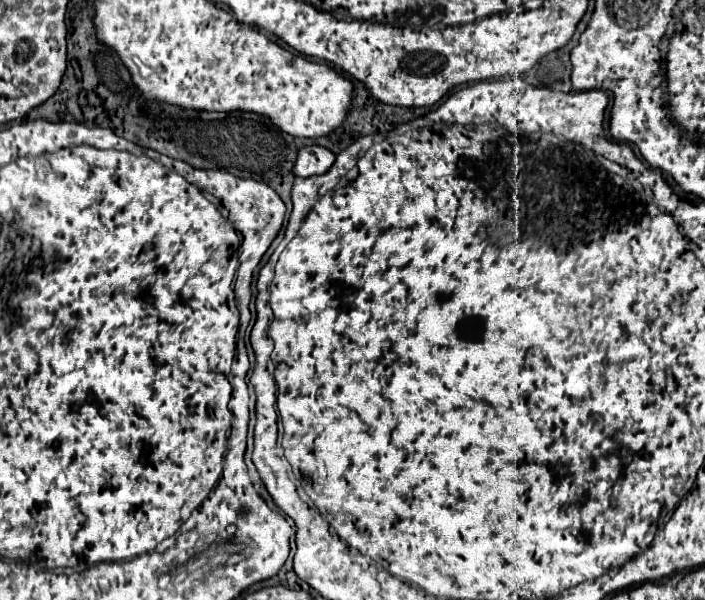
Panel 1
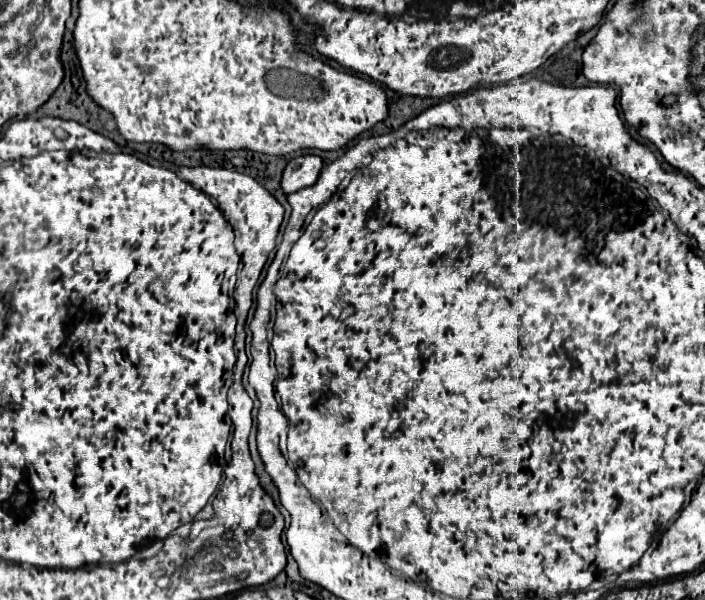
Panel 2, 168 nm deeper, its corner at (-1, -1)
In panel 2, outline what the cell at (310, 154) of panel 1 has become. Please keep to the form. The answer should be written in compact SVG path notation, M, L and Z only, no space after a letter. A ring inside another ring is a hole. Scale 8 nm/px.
M304 154L304 156L296 156L288 162L288 166L284 168L282 174L282 190L286 194L296 192L304 186L312 186L318 180L318 174L322 170L322 160L314 154Z

